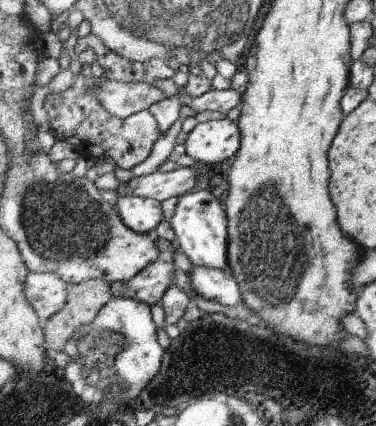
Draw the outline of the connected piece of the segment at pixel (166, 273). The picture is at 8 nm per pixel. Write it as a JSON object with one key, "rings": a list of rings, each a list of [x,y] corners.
{"rings":[[[154,237],[158,257],[138,272],[130,281],[114,282],[110,289],[114,297],[137,299],[149,306],[159,304],[165,291],[173,284],[176,277],[176,266],[173,255],[174,246],[171,242]]]}

